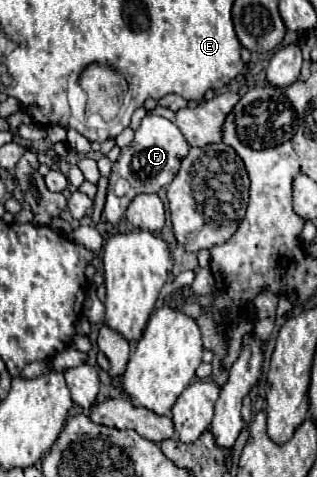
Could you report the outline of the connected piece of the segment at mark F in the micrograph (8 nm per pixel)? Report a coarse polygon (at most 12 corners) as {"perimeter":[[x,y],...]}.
{"perimeter":[[145,116],[109,174],[103,218],[159,192],[189,144],[167,118]]}

